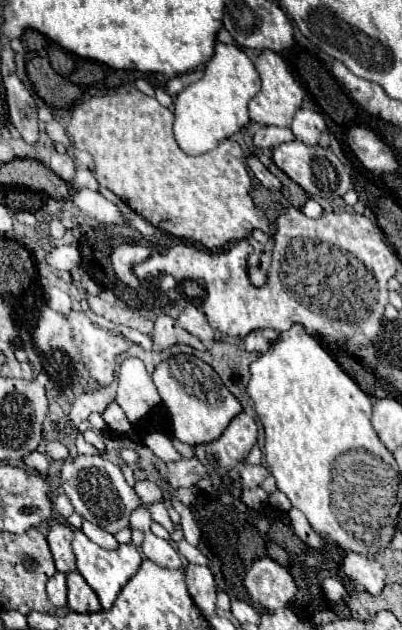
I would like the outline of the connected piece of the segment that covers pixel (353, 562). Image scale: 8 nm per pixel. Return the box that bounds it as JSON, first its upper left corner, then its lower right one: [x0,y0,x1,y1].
[343,552,385,596]

